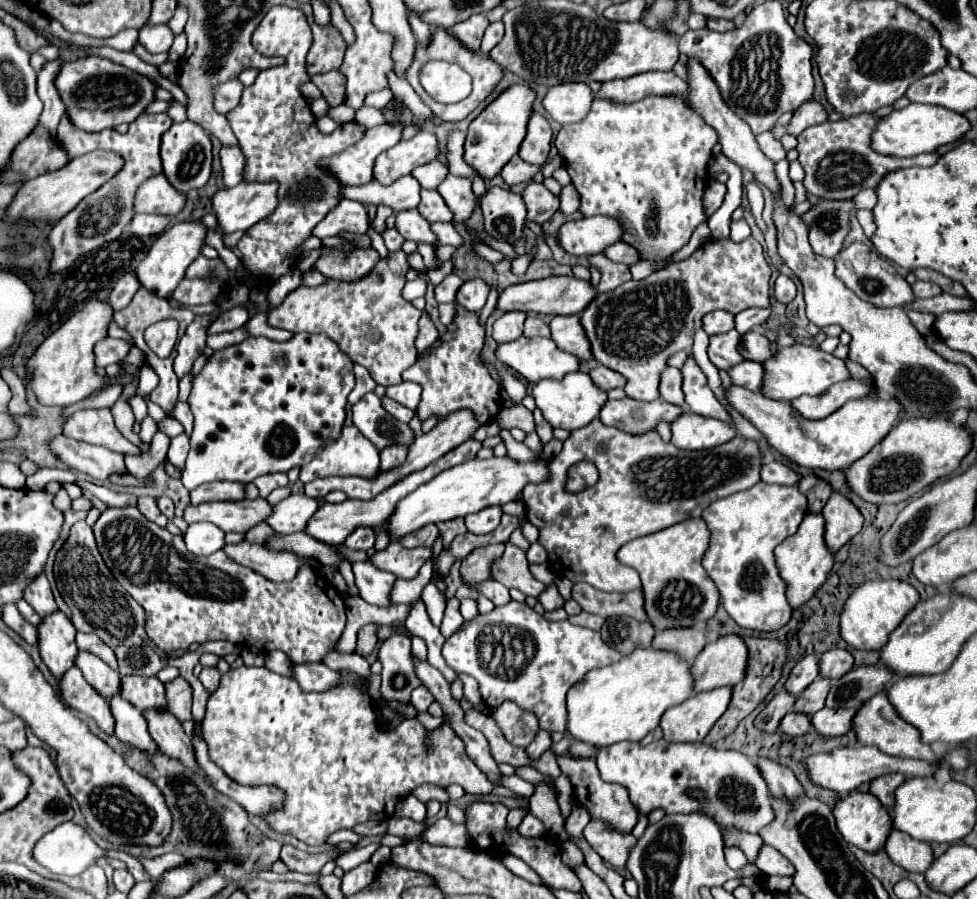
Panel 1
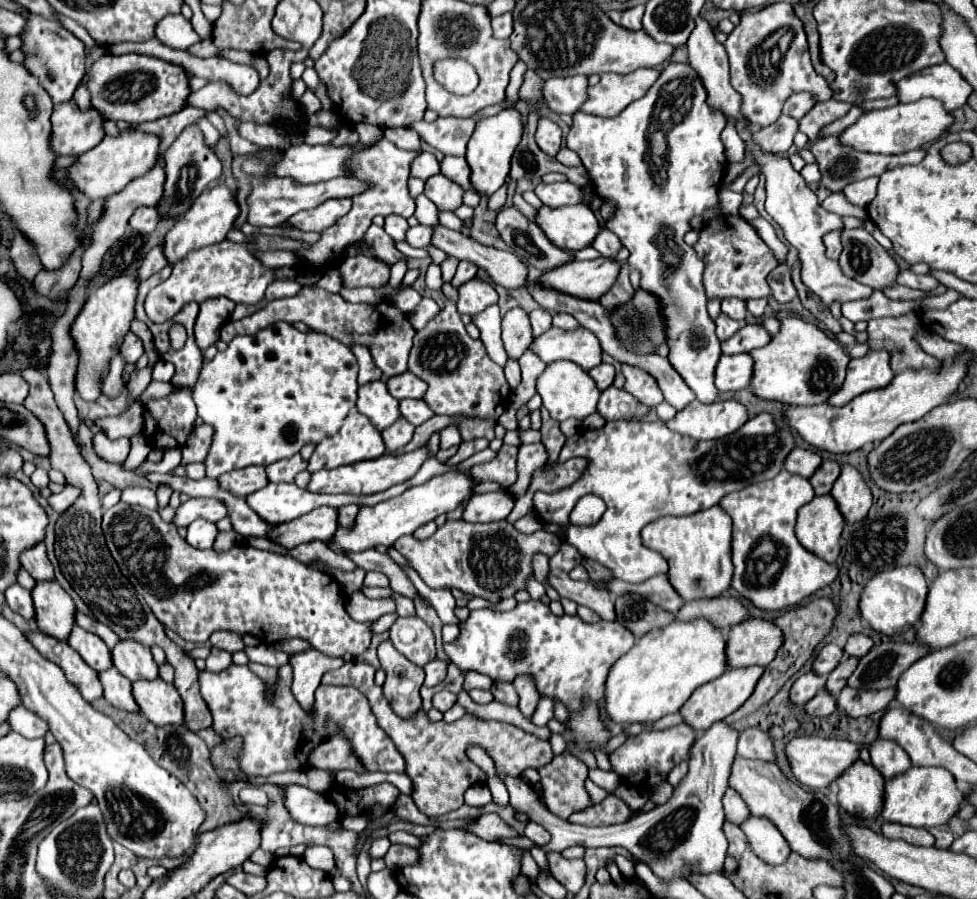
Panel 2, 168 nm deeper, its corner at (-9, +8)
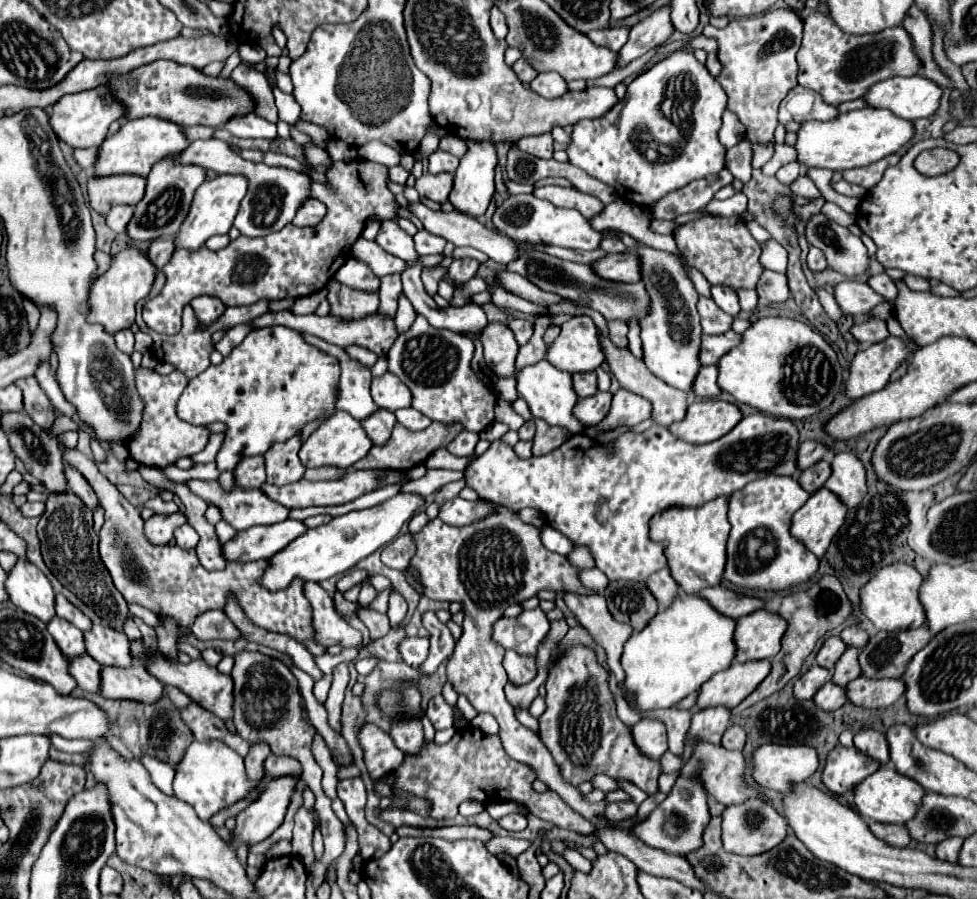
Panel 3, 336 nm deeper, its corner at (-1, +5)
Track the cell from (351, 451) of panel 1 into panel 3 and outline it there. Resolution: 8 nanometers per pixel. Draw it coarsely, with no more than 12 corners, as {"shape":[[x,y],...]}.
{"shape":[[335,411],[299,449],[305,467],[351,467],[373,447]]}

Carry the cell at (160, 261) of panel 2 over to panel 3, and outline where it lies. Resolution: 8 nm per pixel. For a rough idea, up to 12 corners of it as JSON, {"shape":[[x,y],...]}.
{"shape":[[157,239],[147,255],[157,269],[171,259],[175,239]]}

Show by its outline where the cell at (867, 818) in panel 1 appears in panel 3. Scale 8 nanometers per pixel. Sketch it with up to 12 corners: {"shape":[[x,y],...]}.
{"shape":[[837,745],[823,783],[843,795],[881,767],[859,749]]}

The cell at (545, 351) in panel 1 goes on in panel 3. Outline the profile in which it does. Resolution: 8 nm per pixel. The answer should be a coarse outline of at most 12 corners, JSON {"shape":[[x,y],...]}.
{"shape":[[571,317],[545,359],[567,373],[605,361],[591,317]]}

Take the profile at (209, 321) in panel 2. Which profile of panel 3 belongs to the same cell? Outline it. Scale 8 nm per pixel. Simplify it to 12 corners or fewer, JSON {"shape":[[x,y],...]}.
{"shape":[[211,295],[195,297],[201,325],[211,325],[225,311],[223,301]]}

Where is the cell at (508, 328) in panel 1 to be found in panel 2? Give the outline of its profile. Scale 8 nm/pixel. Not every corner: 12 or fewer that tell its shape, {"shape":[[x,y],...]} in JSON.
{"shape":[[513,308],[503,316],[503,344],[519,358],[531,344],[529,314]]}

